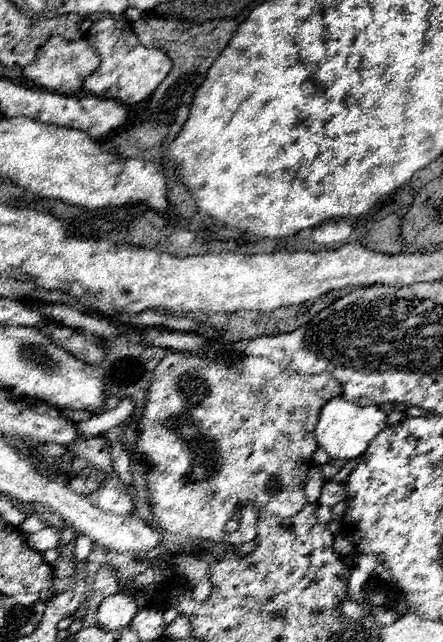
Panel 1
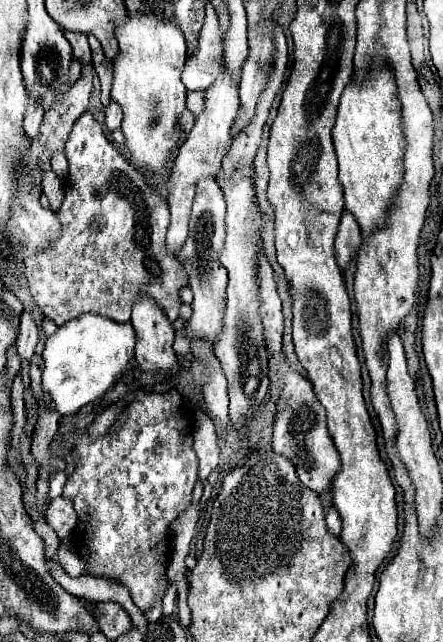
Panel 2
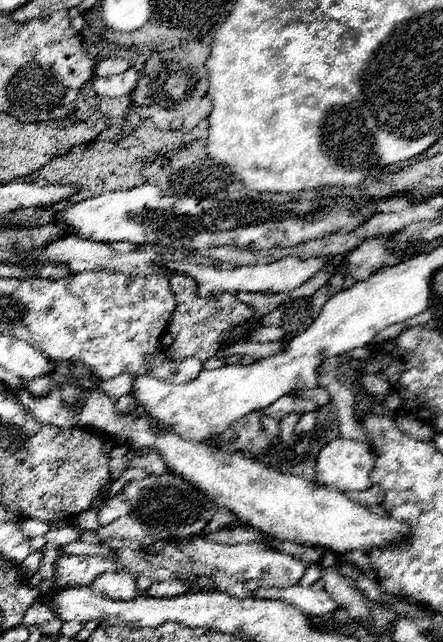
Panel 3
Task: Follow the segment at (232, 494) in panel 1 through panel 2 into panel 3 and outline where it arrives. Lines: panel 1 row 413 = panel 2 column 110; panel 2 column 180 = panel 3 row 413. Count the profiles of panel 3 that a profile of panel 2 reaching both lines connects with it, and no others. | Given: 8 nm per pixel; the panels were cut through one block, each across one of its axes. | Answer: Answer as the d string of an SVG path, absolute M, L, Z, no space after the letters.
M282 396L276 402L272 402L268 408L264 408L264 414L270 412L270 416L274 416L276 420L282 420L286 414L290 412L300 412L306 414L310 410L316 410L318 404L314 404L312 400L302 400L302 398L292 398L292 396Z

